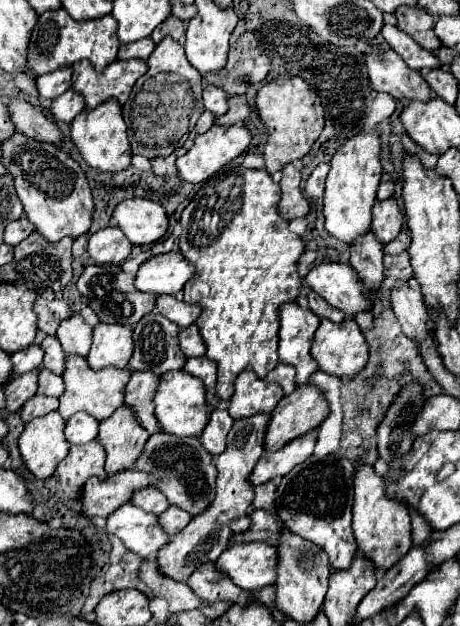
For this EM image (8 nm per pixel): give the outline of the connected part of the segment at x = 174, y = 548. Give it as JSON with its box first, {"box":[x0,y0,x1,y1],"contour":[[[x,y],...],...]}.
{"box":[157,414,269,582],"contour":[[[255,414],[249,418],[235,420],[231,432],[227,434],[227,450],[221,452],[217,458],[217,472],[219,472],[217,492],[211,502],[211,508],[203,510],[203,514],[197,514],[179,534],[171,538],[171,542],[167,542],[167,546],[159,550],[157,562],[159,562],[159,570],[165,576],[177,582],[185,582],[191,570],[197,570],[201,564],[215,562],[219,554],[227,548],[227,540],[231,536],[231,522],[235,522],[235,518],[243,518],[243,514],[251,510],[249,506],[253,504],[255,498],[251,486],[251,474],[257,460],[263,454],[263,436],[267,422],[269,422],[269,414]]]}

